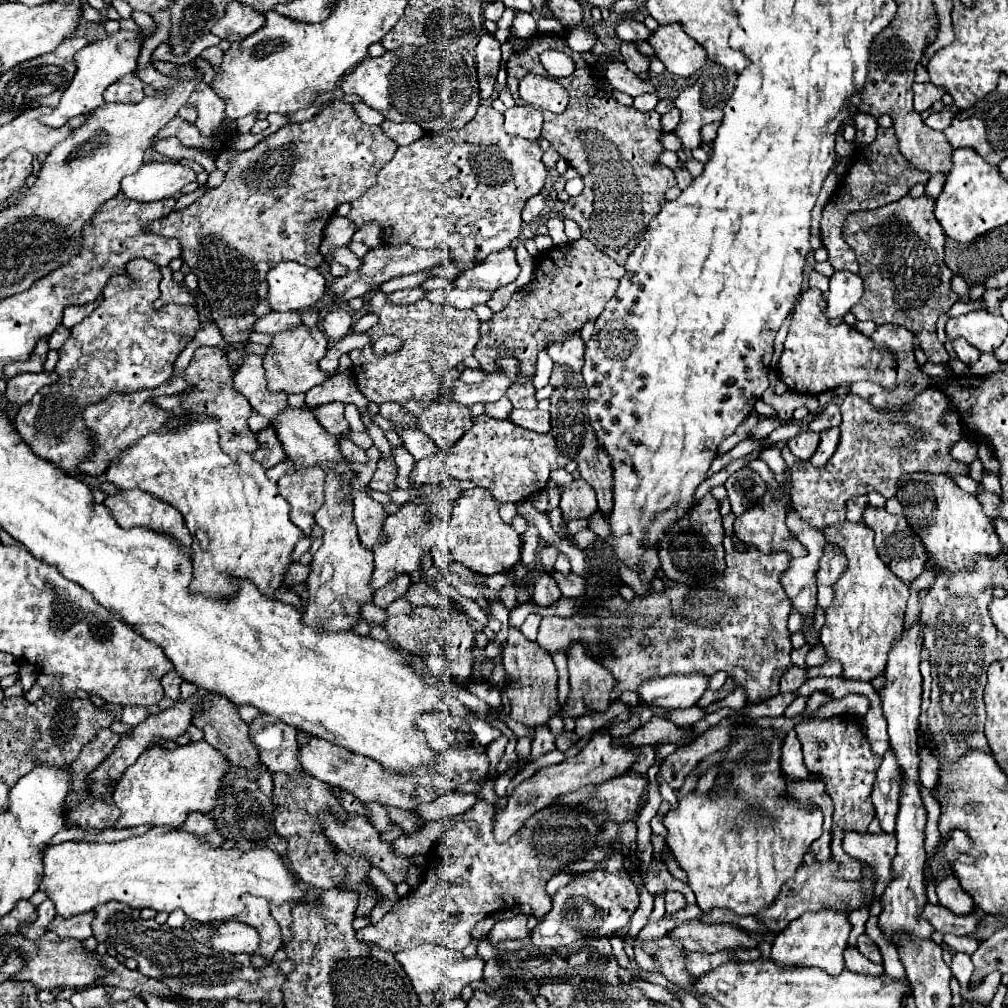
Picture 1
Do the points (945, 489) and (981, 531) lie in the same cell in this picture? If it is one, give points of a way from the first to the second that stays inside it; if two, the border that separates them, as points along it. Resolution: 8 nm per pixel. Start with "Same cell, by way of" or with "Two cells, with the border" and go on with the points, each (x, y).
Same cell, by way of (976, 533)

